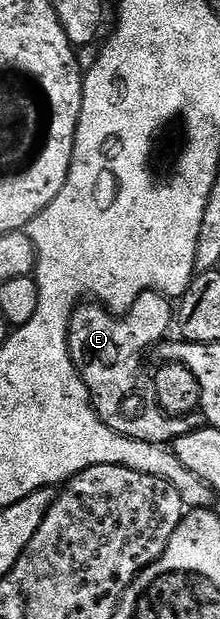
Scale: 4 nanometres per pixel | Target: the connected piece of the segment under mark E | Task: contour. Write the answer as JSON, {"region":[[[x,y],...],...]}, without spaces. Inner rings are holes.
{"region":[[[150,290],[141,295],[133,304],[133,308],[122,316],[116,316],[105,306],[80,304],[75,307],[69,324],[71,359],[79,368],[79,375],[83,378],[85,388],[91,397],[91,406],[97,412],[97,416],[113,432],[133,440],[141,440],[145,444],[165,446],[174,443],[175,439],[185,436],[193,429],[191,418],[174,418],[163,411],[157,400],[152,371],[150,369],[147,371],[147,362],[143,359],[150,346],[152,348],[158,347],[168,337],[167,329],[170,326],[172,329],[172,299],[165,294],[159,294],[156,290]]]}

